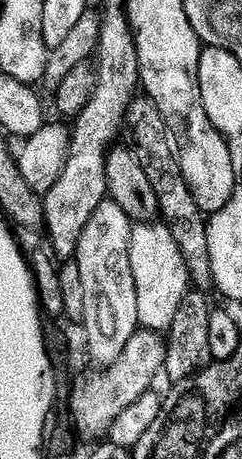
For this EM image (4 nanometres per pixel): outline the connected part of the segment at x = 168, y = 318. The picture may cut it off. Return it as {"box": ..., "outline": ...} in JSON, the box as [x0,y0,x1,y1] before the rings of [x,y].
{"box":[128,225,190,333],"outline":[[[155,225],[133,227],[128,253],[137,291],[139,325],[158,333],[167,333],[177,314],[183,297],[190,290],[189,269],[181,263],[181,252],[169,235],[161,235]]]}

